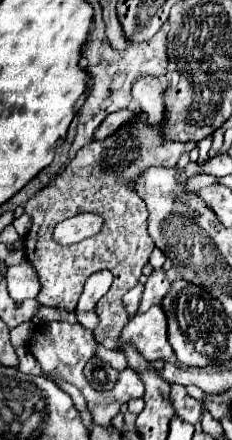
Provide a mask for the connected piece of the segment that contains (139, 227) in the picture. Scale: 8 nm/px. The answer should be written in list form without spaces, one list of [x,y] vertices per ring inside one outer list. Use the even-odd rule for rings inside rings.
[[[136,113],[128,123],[108,135],[104,141],[92,141],[82,147],[76,157],[66,165],[66,169],[38,193],[34,193],[24,211],[32,217],[32,227],[24,235],[24,255],[28,263],[36,269],[42,289],[38,301],[42,305],[60,307],[66,311],[76,309],[76,301],[82,293],[84,281],[100,269],[108,269],[114,273],[114,281],[110,291],[98,301],[96,313],[100,317],[100,325],[94,329],[94,337],[106,347],[114,351],[122,351],[126,355],[128,367],[138,373],[138,351],[130,347],[130,343],[122,343],[122,327],[128,323],[130,315],[122,305],[122,295],[138,283],[142,267],[148,263],[152,249],[156,247],[146,231],[148,211],[142,203],[140,195],[134,191],[134,183],[138,175],[146,171],[146,167],[174,167],[180,155],[190,152],[196,142],[162,143],[160,135],[150,127],[146,113]],[[94,213],[104,219],[100,233],[62,247],[52,239],[54,227],[74,215]]]

